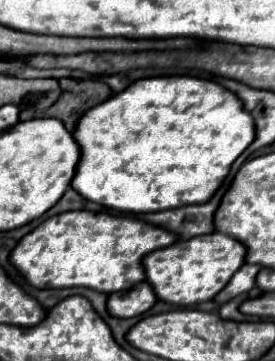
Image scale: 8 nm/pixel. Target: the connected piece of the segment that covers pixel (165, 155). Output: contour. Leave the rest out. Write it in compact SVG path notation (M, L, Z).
M163 75L139 79L125 91L85 111L75 125L73 137L81 147L81 159L71 187L83 199L103 207L123 213L147 213L211 199L231 163L253 141L255 125L237 95L219 83L189 75Z

